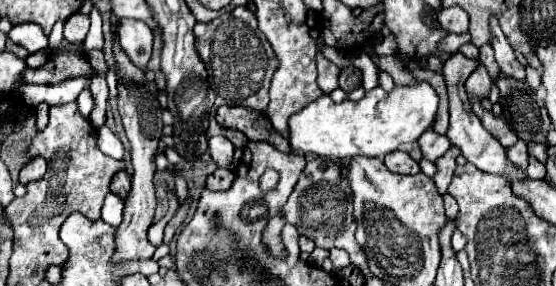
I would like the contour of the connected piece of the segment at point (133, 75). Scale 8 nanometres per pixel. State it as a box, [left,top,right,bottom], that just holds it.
[111,20,163,262]

